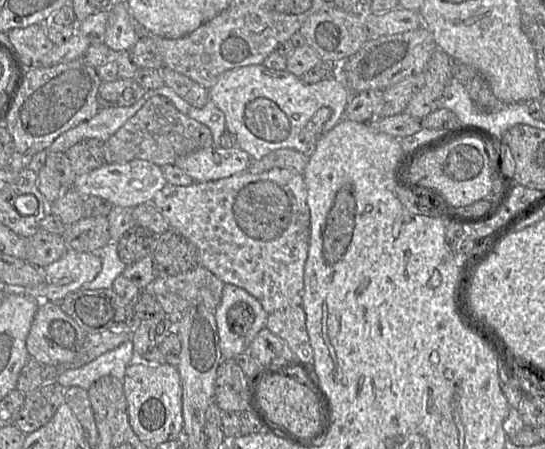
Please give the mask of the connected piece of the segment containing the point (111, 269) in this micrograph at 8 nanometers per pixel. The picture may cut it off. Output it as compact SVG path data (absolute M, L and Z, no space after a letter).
M109 241L96 252L102 260L101 270L91 282L84 284L80 289L112 288L115 278L121 275L127 266L118 255L117 242Z

